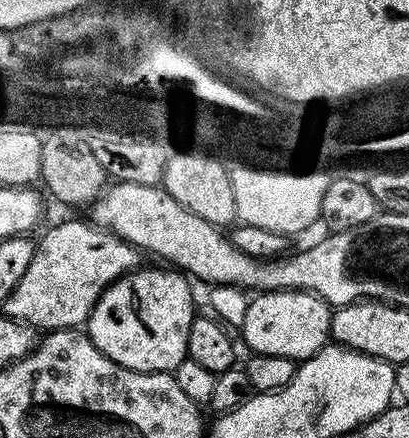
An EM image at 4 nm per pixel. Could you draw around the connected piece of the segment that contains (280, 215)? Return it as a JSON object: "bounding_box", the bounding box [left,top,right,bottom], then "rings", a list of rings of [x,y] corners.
{"bounding_box":[231,166,330,234],"rings":[[[237,166],[231,172],[231,186],[235,190],[235,206],[237,220],[251,226],[263,226],[267,230],[294,234],[318,223],[321,215],[323,194],[327,194],[330,177],[321,172],[305,172],[300,176],[297,172],[264,172],[261,166]]]}

